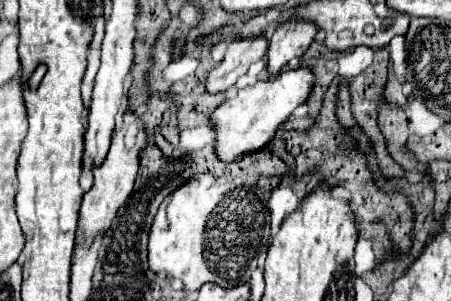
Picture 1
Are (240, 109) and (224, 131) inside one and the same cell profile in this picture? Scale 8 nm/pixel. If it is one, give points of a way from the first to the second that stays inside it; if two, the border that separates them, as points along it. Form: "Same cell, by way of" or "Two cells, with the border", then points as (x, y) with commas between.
Same cell, by way of (226, 118)

